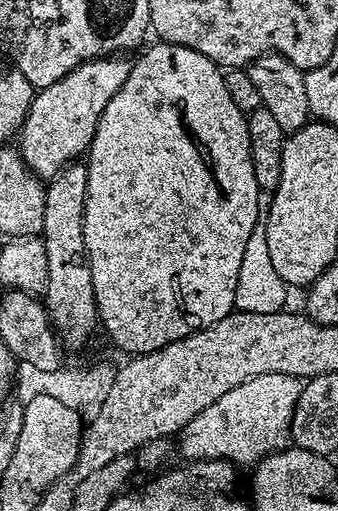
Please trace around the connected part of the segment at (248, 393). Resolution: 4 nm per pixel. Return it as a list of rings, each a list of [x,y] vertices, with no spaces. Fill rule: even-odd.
[[[274,373],[257,375],[233,391],[225,391],[217,403],[209,403],[177,435],[179,453],[184,462],[230,461],[236,466],[254,466],[262,457],[288,448],[291,441],[291,420],[297,407],[300,378]]]

